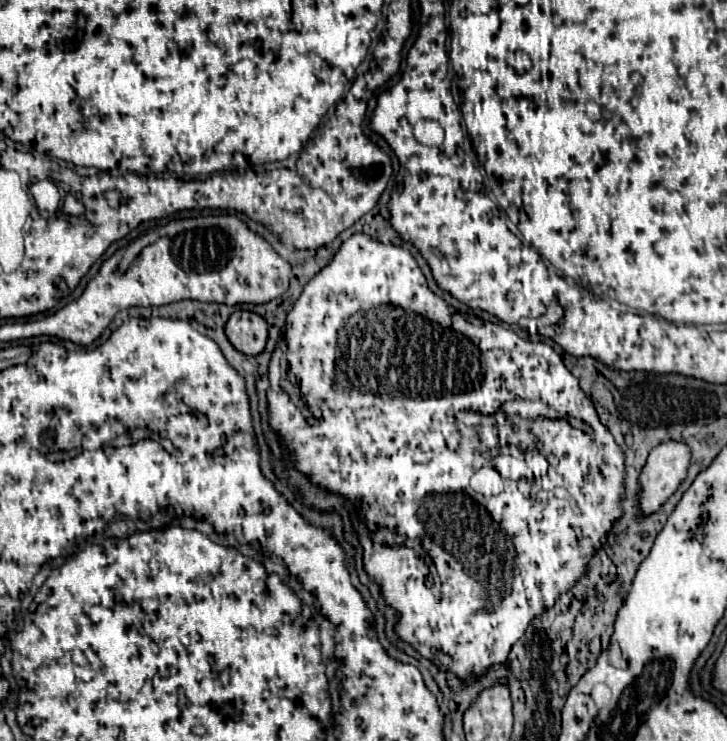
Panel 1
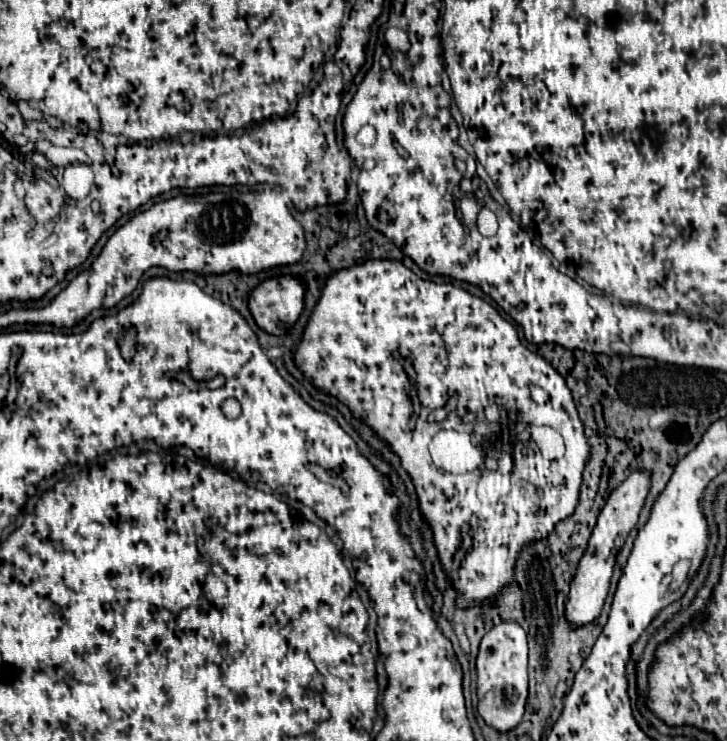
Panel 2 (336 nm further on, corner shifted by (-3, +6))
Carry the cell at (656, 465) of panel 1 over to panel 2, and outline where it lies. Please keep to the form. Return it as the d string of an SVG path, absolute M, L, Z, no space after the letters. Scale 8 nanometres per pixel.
M632 472L608 498L608 502L604 504L596 528L592 530L592 536L588 540L588 548L586 554L580 558L576 574L570 582L570 590L568 590L568 600L564 604L564 616L568 620L568 624L572 628L580 628L586 626L590 622L594 622L604 606L608 588L610 588L610 578L612 578L612 570L614 570L614 560L616 560L616 552L618 548L624 544L626 536L630 534L630 530L634 528L638 514L644 506L644 498L648 494L648 486L650 486L650 476L644 472Z

